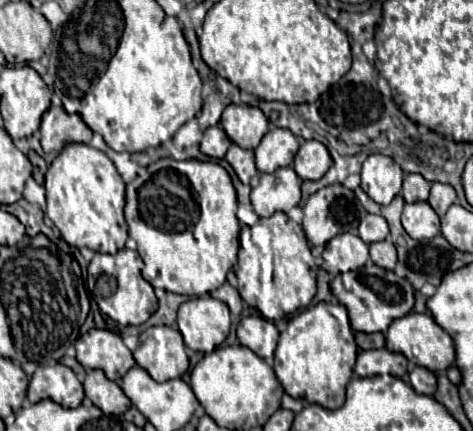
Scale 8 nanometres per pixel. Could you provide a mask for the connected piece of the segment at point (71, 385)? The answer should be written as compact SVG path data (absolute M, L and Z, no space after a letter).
M61 363L37 367L29 381L27 397L31 403L53 399L59 405L77 407L83 401L83 385L79 383L77 375Z

